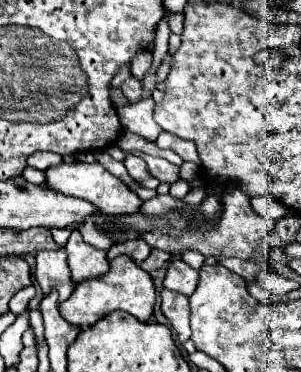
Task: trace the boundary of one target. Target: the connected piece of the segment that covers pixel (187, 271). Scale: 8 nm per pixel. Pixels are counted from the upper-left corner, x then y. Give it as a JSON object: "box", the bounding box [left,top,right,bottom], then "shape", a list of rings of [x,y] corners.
{"box":[164,258,198,296],"shape":[[[174,258],[168,264],[166,278],[164,278],[164,288],[190,296],[196,290],[196,284],[198,284],[198,270],[194,270],[192,266],[188,266],[180,258]]]}

